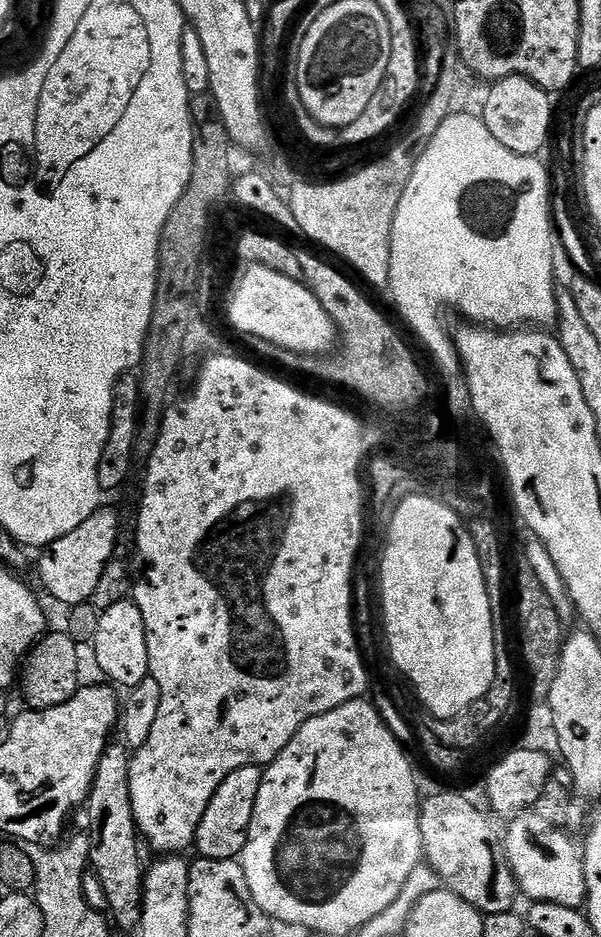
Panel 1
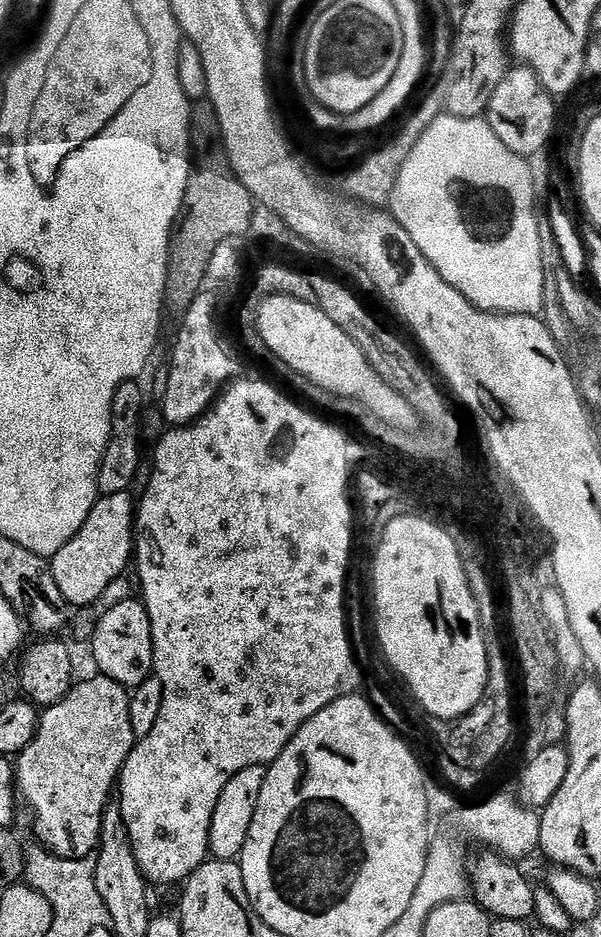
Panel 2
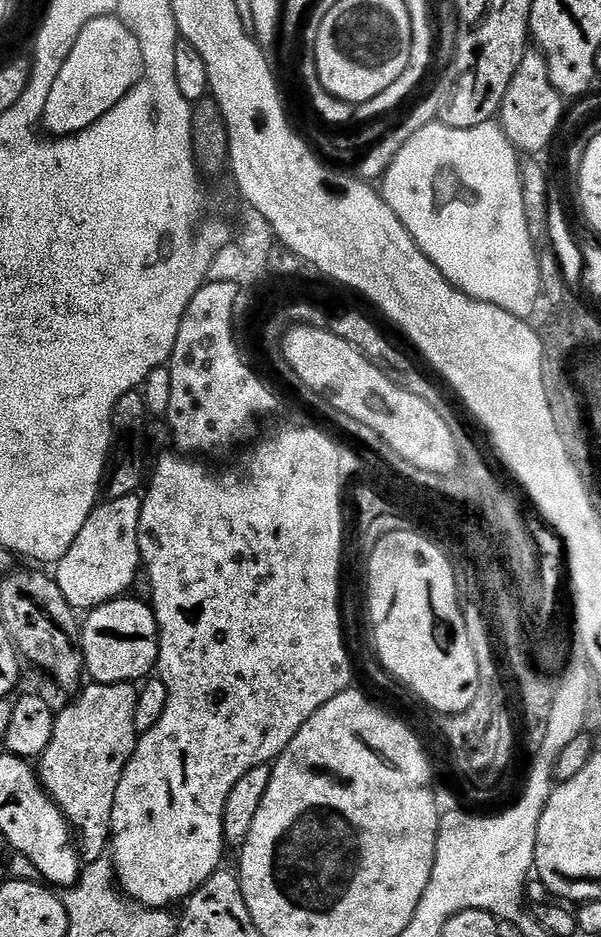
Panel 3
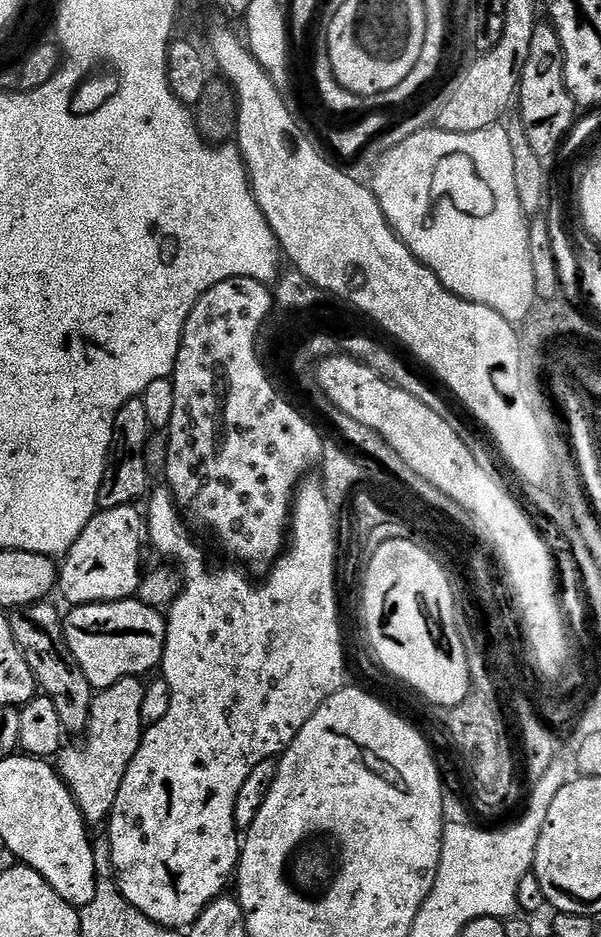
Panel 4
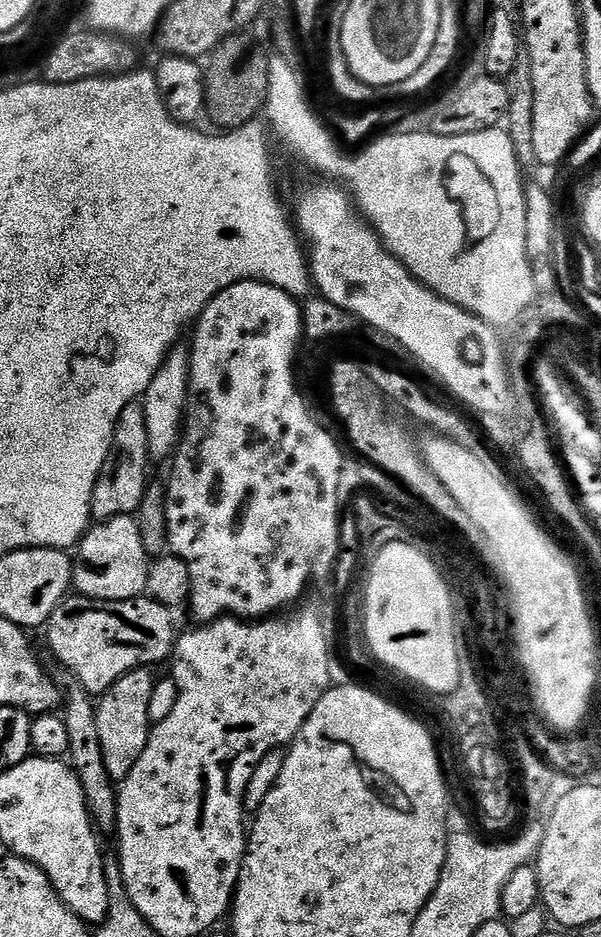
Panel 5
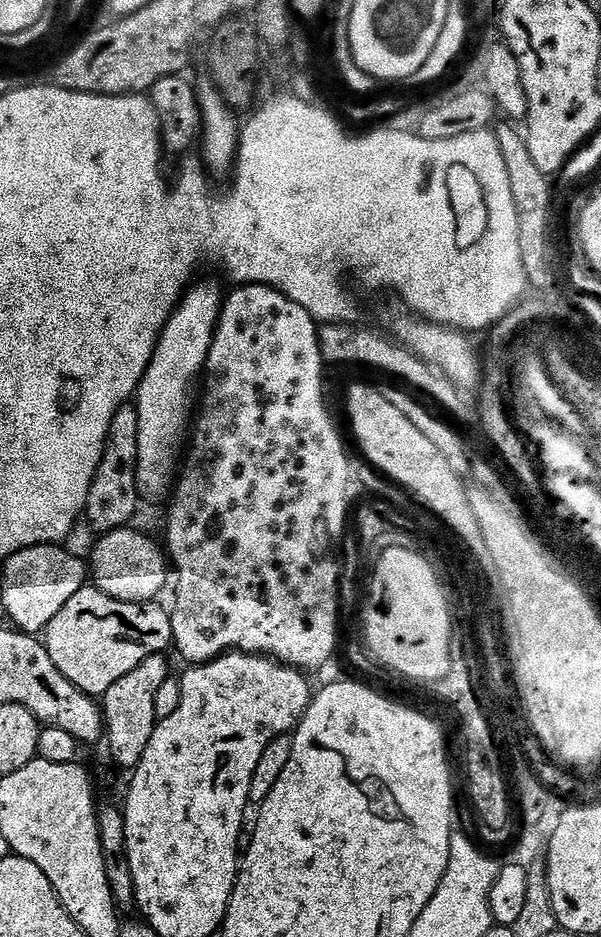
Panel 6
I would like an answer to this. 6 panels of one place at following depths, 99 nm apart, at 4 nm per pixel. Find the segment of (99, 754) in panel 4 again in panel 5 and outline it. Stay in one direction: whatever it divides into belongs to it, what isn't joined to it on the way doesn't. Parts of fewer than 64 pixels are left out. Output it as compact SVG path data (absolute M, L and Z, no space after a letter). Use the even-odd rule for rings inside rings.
M135 668L133 672L126 673L99 697L96 704L96 721L98 734L102 738L102 754L106 758L106 766L112 779L117 782L125 780L130 770L134 770L134 762L142 758L148 734L154 727L150 722L150 694L154 694L157 677L151 676L150 673L148 668Z

